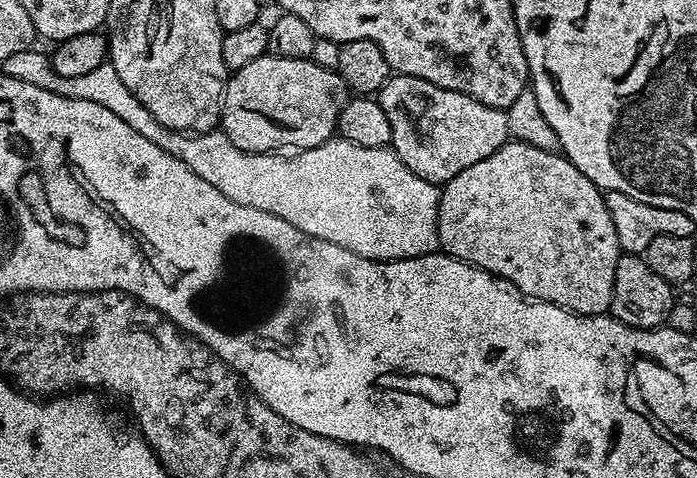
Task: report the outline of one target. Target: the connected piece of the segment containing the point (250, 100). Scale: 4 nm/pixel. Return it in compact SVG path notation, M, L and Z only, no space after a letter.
M265 54L262 58L254 58L250 66L242 66L242 70L229 75L224 86L222 131L234 146L247 152L317 148L337 135L336 123L349 99L348 84L336 70L326 70L326 66L318 66L310 58L299 60Z

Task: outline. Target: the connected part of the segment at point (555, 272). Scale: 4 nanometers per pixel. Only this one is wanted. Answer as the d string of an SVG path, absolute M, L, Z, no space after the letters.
M509 139L507 144L503 144L498 150L494 150L494 154L490 154L490 158L482 158L482 162L474 162L474 166L466 166L466 170L462 170L462 174L458 174L454 178L450 178L447 184L440 188L440 201L438 202L438 234L440 235L440 248L449 256L453 256L455 260L461 260L467 264L473 264L475 268L481 268L489 272L491 276L499 278L501 281L507 282L519 295L525 298L541 300L543 304L553 304L559 308L565 308L571 312L577 312L579 316L603 316L612 307L612 295L614 294L614 270L618 266L620 257L620 243L618 242L618 234L614 234L614 221L610 219L610 210L606 210L606 202L604 201L604 192L597 188L594 182L590 182L590 178L586 178L586 174L582 174L569 162L567 156L559 151L548 151L539 149L538 146L528 145L524 141Z

